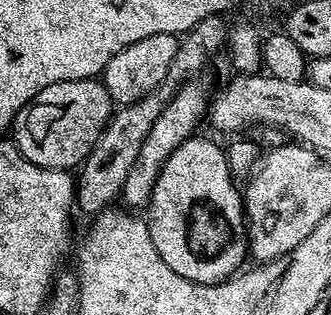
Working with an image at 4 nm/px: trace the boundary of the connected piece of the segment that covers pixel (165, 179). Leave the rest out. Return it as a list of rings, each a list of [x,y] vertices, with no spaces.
[[[201,136],[190,137],[173,152],[167,163],[163,163],[163,171],[159,171],[155,191],[147,206],[147,220],[155,251],[163,255],[163,263],[167,263],[175,275],[183,275],[183,279],[191,279],[200,285],[216,285],[218,281],[228,281],[246,264],[248,238],[245,203],[238,182],[227,167],[224,148]]]

